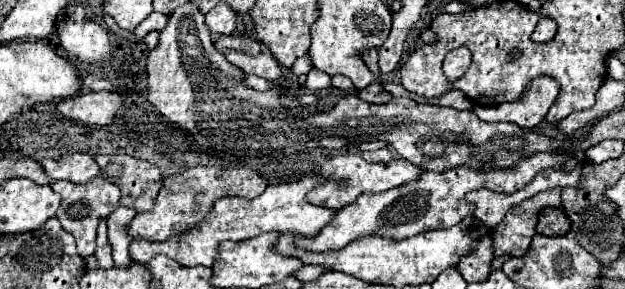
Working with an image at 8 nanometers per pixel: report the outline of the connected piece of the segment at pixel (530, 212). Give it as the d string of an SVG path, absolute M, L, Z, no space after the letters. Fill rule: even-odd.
M561 188L547 190L543 194L537 194L535 198L529 198L527 202L521 202L519 206L511 208L505 214L505 218L491 232L495 258L523 256L535 234L539 212L549 206L553 206L553 208L561 206Z

